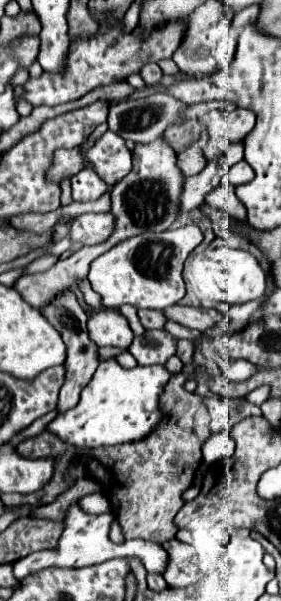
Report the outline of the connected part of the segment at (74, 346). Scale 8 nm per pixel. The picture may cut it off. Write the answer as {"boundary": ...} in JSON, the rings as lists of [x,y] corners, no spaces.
{"boundary":[[[63,290],[61,294],[57,294],[49,304],[45,304],[41,308],[41,314],[49,320],[49,324],[61,334],[65,346],[67,346],[67,360],[65,360],[65,382],[61,386],[59,392],[59,402],[57,402],[57,410],[65,412],[69,408],[73,408],[79,402],[79,392],[89,384],[93,372],[99,366],[99,352],[97,346],[89,340],[87,336],[87,314],[83,312],[83,308],[77,302],[77,296],[73,290]]]}

